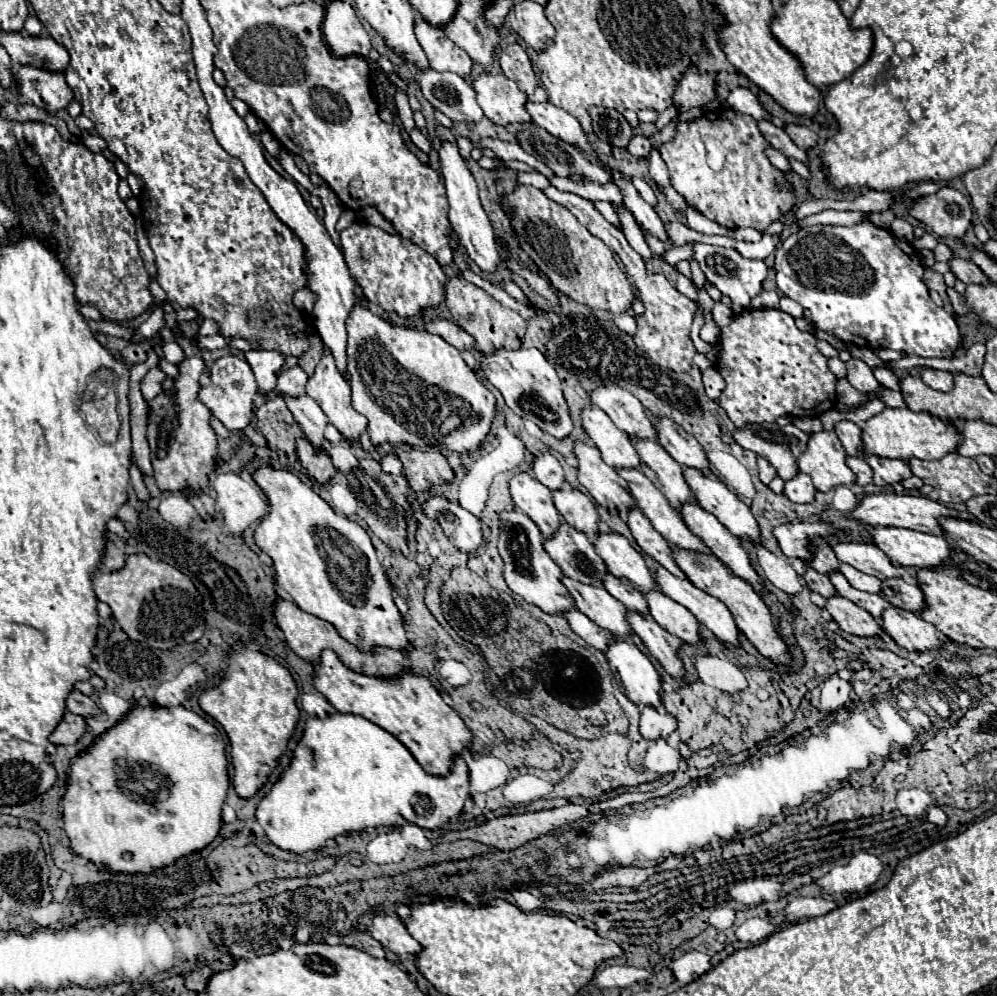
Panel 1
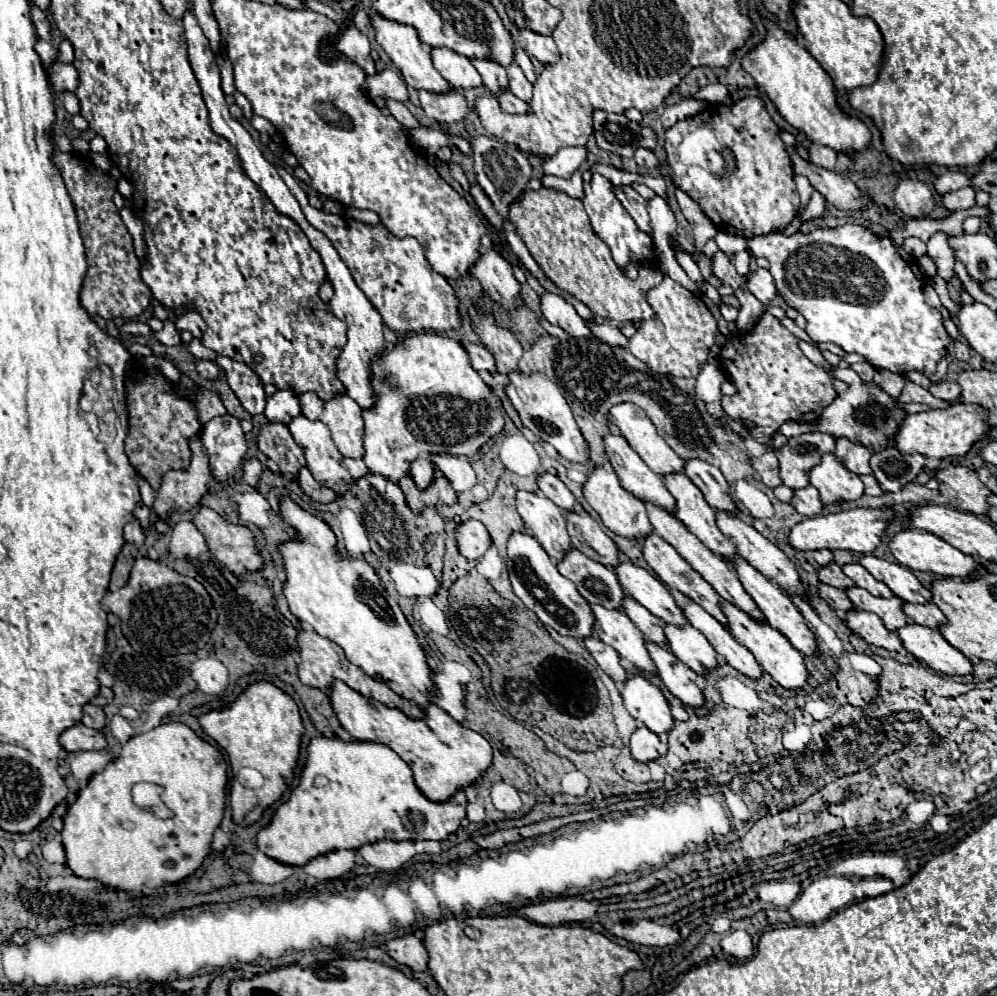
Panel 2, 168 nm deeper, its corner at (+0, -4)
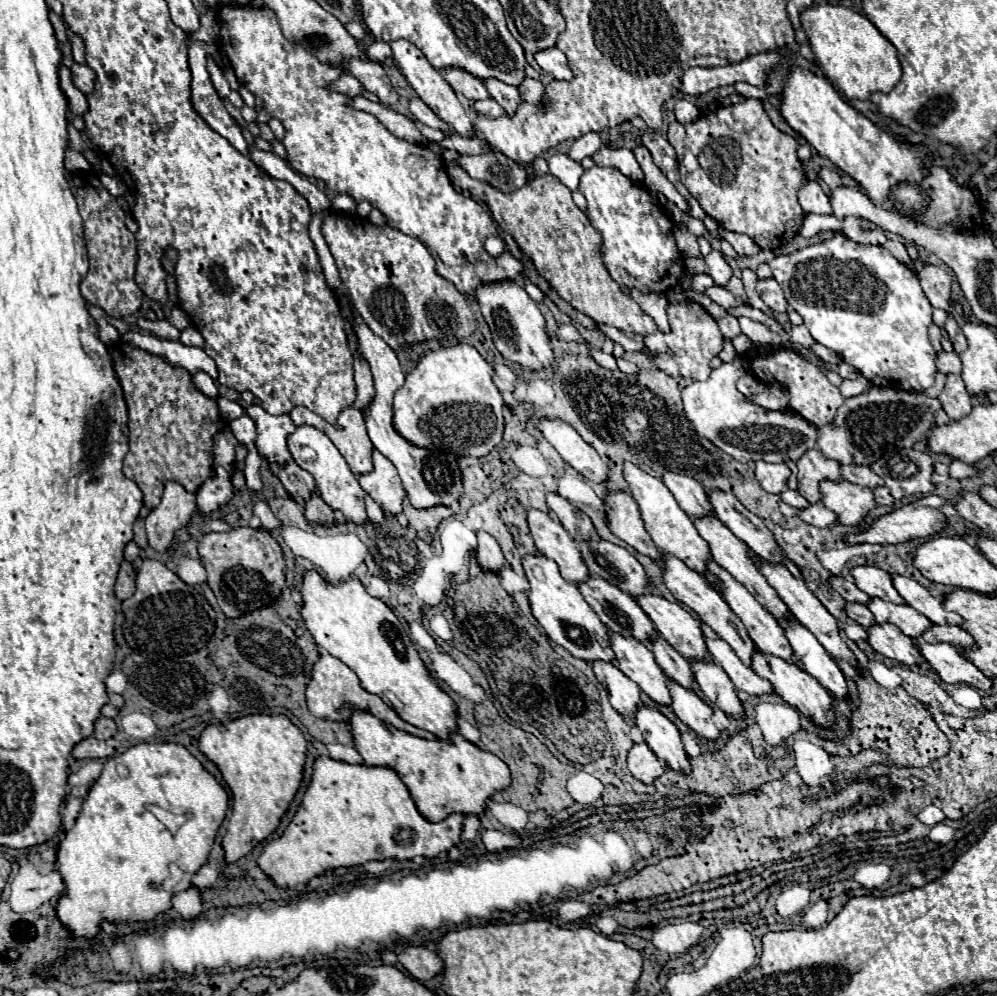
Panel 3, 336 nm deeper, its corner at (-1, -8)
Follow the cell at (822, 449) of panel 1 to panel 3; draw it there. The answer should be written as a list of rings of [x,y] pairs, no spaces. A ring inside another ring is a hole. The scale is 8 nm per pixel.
[[[822,482],[822,502],[828,510],[838,514],[840,524],[844,526],[860,526],[866,514],[876,508],[874,492],[870,488],[842,482]]]

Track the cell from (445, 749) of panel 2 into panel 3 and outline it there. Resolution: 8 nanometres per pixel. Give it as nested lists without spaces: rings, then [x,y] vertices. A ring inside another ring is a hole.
[[[354,712],[350,718],[350,728],[364,764],[392,768],[410,790],[418,812],[430,822],[440,822],[450,814],[482,816],[486,810],[486,800],[510,784],[508,766],[498,756],[480,750],[460,734],[452,734],[450,742],[438,738],[422,740],[384,724],[368,712]]]

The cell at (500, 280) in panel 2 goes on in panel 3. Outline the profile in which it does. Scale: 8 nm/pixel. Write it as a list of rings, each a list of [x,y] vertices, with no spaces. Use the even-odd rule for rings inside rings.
[[[508,280],[490,286],[480,286],[476,290],[476,300],[492,332],[494,346],[506,360],[516,362],[528,370],[546,370],[554,364],[554,354],[546,332],[546,320],[536,302],[526,294],[526,290],[518,282]]]

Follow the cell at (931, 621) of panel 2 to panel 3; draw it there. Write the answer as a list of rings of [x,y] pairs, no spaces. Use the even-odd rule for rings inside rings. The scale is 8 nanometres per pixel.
[[[932,626],[922,634],[926,642],[946,642],[958,650],[976,650],[974,638],[960,626]]]

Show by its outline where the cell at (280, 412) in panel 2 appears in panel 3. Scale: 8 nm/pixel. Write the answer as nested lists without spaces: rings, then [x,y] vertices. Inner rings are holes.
[[[252,404],[246,408],[246,416],[250,416],[256,422],[256,450],[262,458],[268,462],[276,462],[280,466],[288,464],[292,460],[288,448],[286,448],[286,438],[290,432],[296,430],[288,414],[282,416],[272,416],[268,414],[262,406]]]

